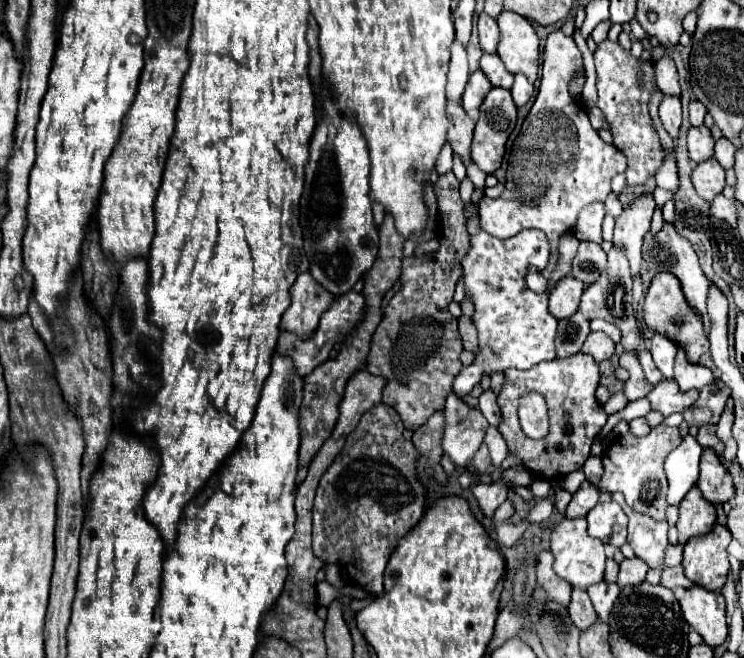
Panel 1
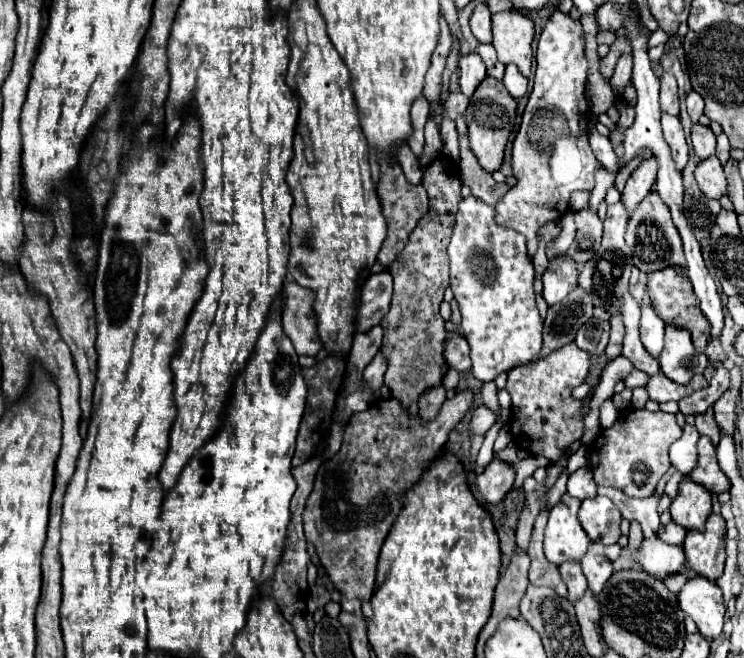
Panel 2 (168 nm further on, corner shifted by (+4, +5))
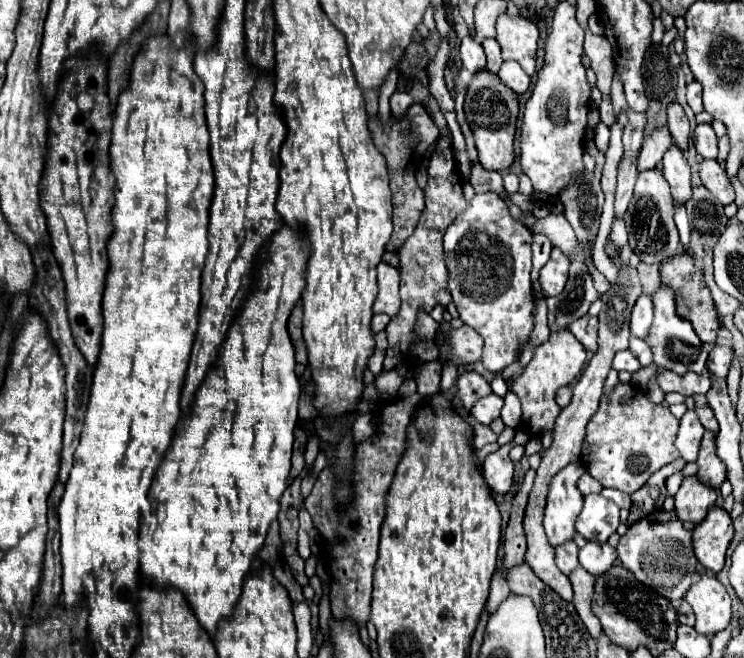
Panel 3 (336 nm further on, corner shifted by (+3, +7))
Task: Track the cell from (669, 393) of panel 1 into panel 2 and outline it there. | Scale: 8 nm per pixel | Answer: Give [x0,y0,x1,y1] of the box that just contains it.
[646,374,708,402]

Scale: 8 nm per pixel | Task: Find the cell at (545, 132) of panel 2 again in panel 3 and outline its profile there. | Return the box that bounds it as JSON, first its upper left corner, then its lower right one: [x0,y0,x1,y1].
[521,2,591,198]

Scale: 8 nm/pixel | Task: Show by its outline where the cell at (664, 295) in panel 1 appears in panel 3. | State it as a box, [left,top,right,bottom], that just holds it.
[661,254,719,344]

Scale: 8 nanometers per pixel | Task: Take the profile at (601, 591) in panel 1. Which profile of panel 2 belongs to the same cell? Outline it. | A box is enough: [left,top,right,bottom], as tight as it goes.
[580,550,614,594]

